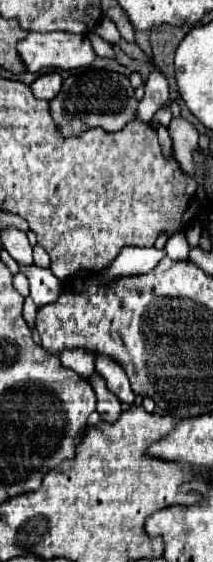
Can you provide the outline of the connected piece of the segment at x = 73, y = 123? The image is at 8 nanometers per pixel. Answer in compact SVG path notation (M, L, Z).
M83 69L75 75L69 75L63 81L61 93L49 103L53 121L59 127L61 137L79 137L85 129L101 127L109 133L123 129L129 121L135 119L137 99L133 97L133 87L129 79L121 73L103 71L103 69Z

